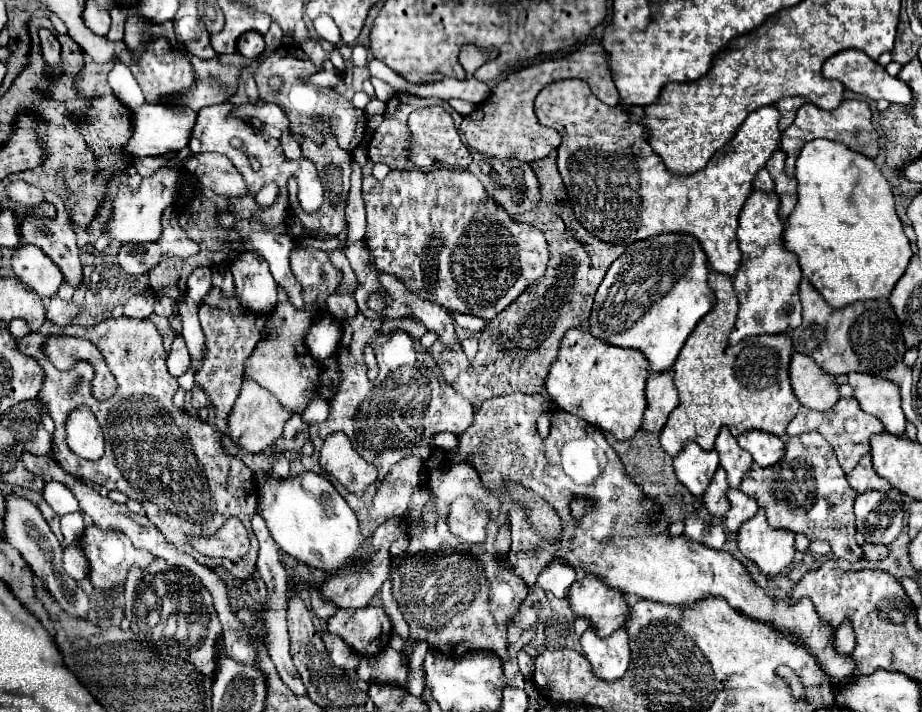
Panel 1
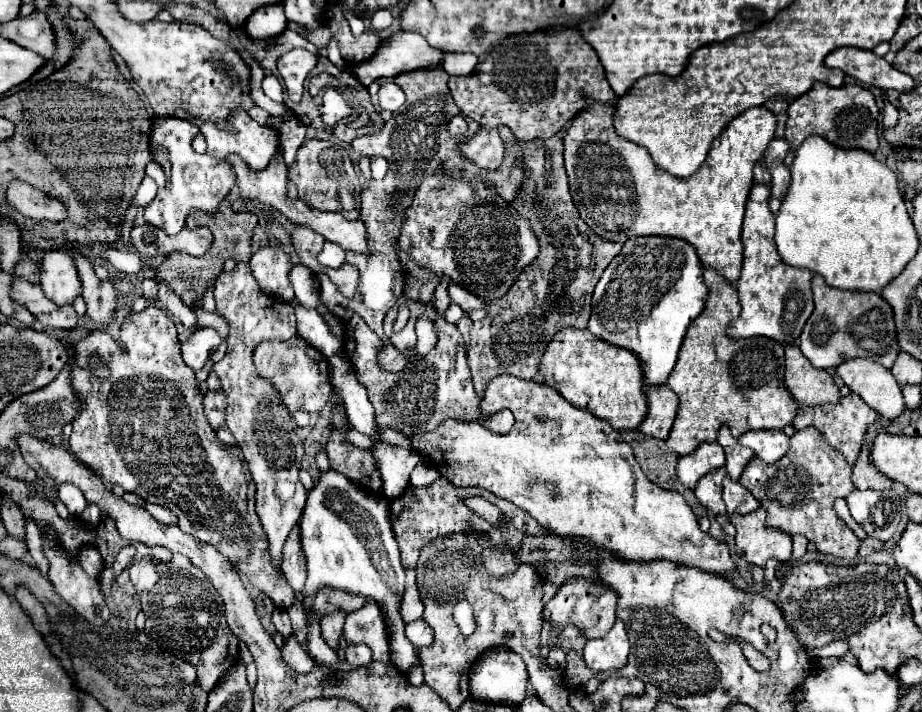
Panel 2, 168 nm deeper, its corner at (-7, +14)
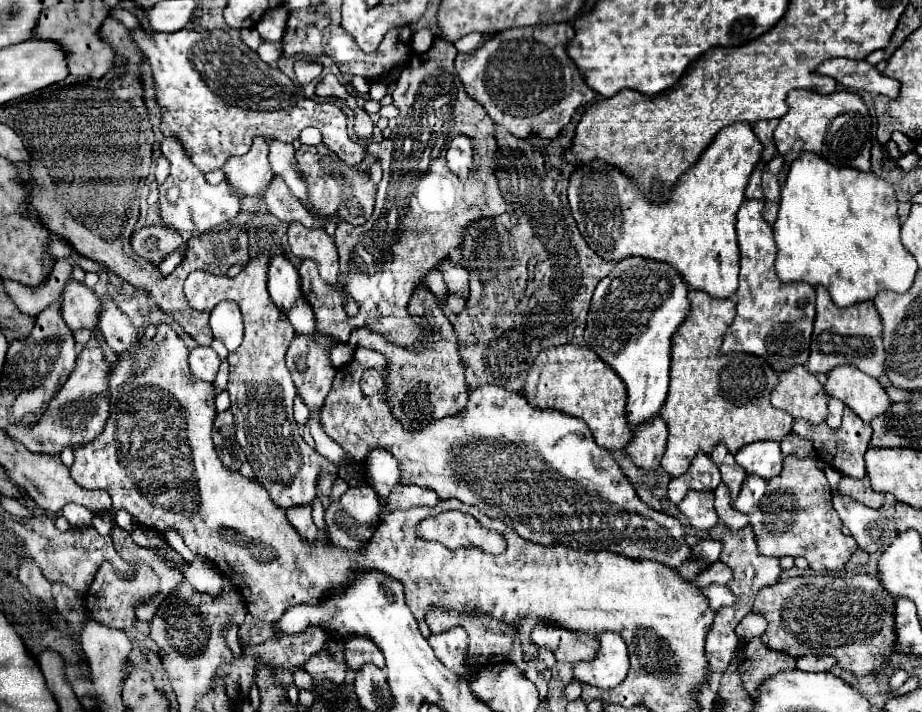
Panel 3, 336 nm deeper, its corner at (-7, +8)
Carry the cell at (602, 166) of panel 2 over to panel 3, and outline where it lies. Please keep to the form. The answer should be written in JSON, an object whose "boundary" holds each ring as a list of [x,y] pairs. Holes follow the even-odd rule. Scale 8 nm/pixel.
{"boundary":[[[735,122],[717,134],[717,138],[701,154],[695,166],[691,166],[671,190],[663,188],[663,196],[667,196],[663,204],[647,202],[643,194],[635,188],[635,184],[631,184],[631,180],[625,174],[621,174],[615,166],[607,166],[603,162],[591,162],[589,168],[587,166],[577,168],[571,176],[569,182],[571,214],[589,248],[603,260],[619,262],[629,256],[643,256],[643,258],[653,258],[657,262],[667,262],[683,276],[685,284],[691,290],[703,290],[711,298],[731,298],[737,290],[737,274],[739,274],[735,214],[741,202],[745,200],[745,186],[759,158],[761,158],[761,142],[755,138],[751,124]]]}

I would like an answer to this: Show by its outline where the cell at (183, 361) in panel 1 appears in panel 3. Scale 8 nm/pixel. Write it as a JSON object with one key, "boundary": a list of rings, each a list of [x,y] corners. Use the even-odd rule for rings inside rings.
{"boundary":[[[197,346],[189,354],[189,364],[191,364],[191,372],[195,378],[205,380],[205,382],[213,382],[219,372],[221,360],[213,348]]]}

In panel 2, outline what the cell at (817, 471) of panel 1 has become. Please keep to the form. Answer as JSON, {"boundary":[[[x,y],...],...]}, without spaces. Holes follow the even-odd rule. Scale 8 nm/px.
{"boundary":[[[815,426],[797,430],[791,436],[791,448],[775,464],[765,464],[755,456],[747,464],[739,482],[751,490],[761,506],[767,506],[769,526],[787,534],[803,534],[807,540],[815,542],[817,550],[823,554],[833,554],[839,558],[857,556],[861,540],[833,508],[837,498],[845,498],[855,490],[851,482],[851,466],[837,448],[825,442],[825,436]]]}

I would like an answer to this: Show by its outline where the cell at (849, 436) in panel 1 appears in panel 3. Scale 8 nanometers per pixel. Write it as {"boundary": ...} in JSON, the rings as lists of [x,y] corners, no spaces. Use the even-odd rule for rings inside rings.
{"boundary":[[[851,410],[843,412],[843,424],[841,424],[839,430],[831,430],[825,422],[815,424],[815,426],[811,426],[809,422],[795,422],[793,424],[793,434],[799,434],[799,436],[811,440],[819,460],[823,460],[827,466],[835,468],[843,476],[851,476],[851,478],[865,478],[863,454],[869,448],[871,432],[873,432],[871,426],[865,424],[865,422],[859,422],[859,418],[855,418],[855,414],[851,414]]]}

